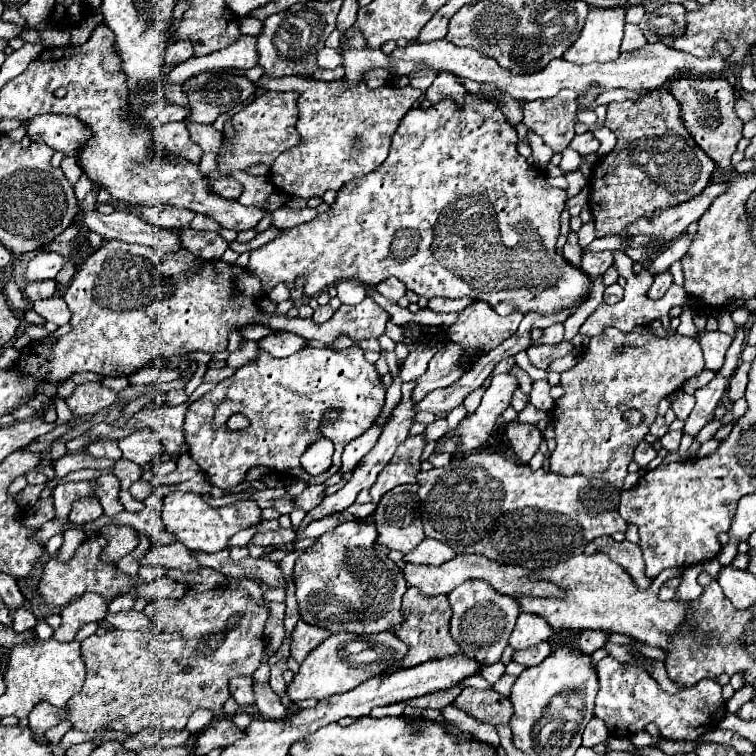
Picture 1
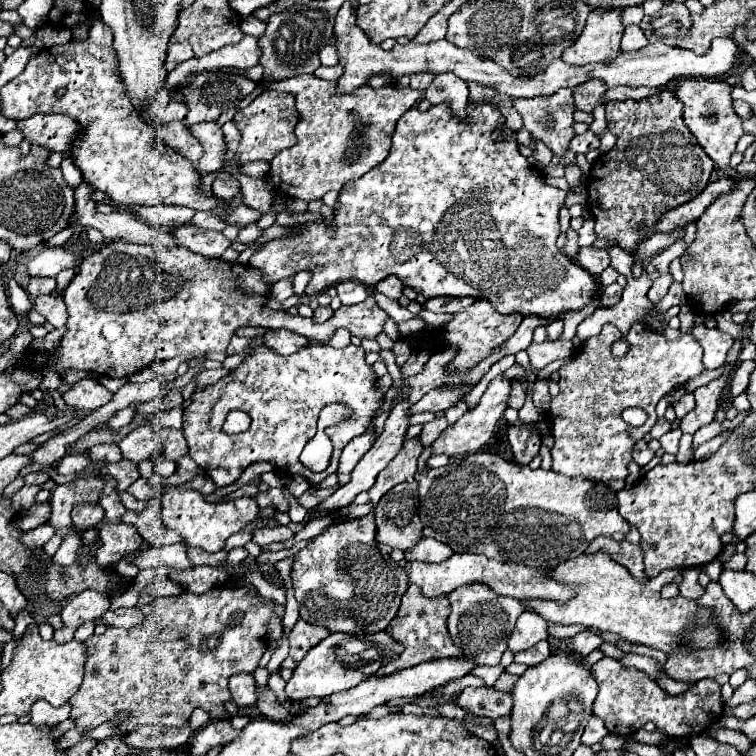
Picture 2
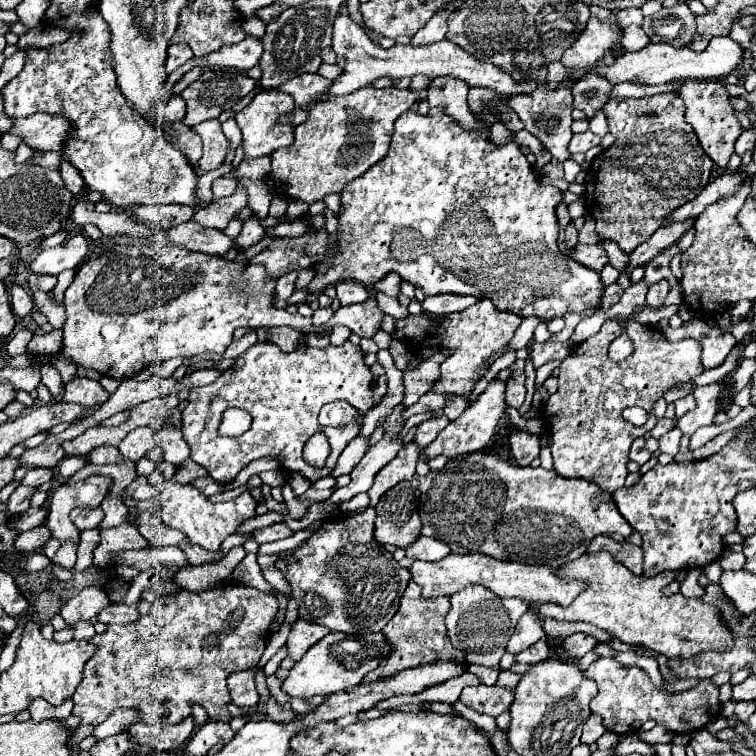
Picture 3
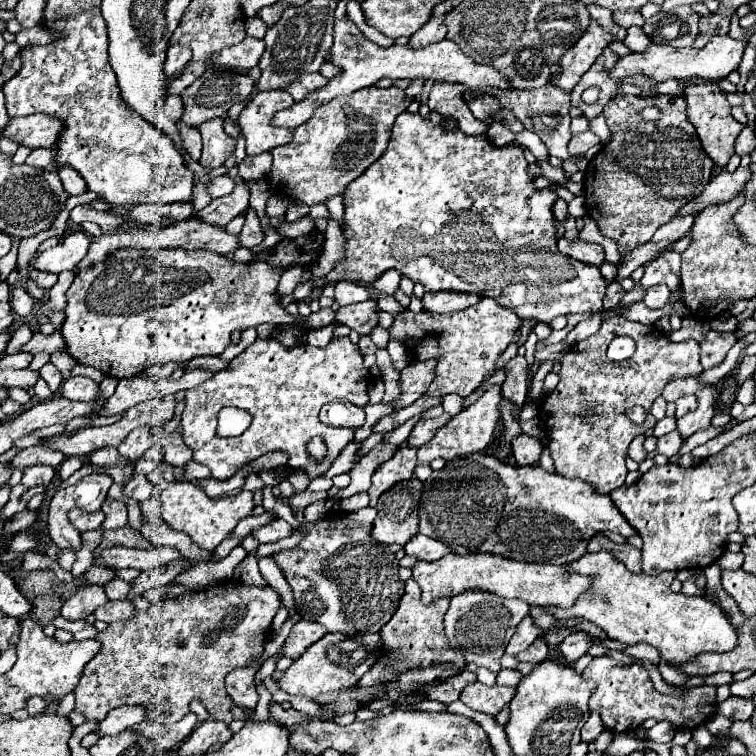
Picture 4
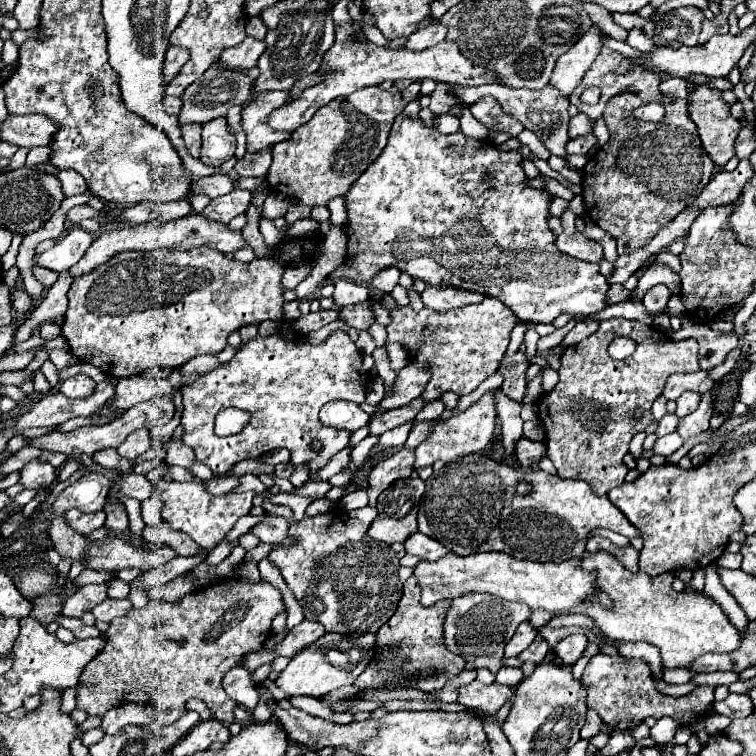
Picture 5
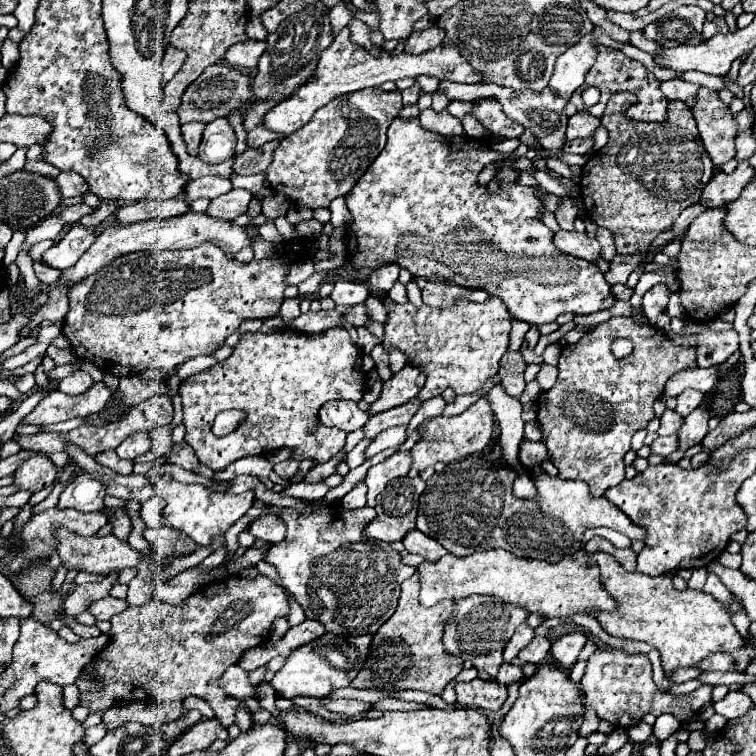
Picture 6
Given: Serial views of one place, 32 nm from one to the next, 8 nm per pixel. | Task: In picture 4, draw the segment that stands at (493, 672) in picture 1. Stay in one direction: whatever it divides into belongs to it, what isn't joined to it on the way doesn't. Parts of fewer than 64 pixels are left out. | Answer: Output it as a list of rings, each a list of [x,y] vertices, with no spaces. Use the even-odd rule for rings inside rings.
[[[467,664],[465,669],[474,672],[477,680],[484,685],[492,686],[496,683],[497,673],[485,667],[476,667],[474,664]]]

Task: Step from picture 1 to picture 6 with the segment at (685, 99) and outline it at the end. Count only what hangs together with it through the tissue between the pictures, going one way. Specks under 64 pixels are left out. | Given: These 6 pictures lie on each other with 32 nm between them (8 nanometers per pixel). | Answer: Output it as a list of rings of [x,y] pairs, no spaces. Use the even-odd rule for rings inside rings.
[[[700,88],[696,92],[696,106],[692,108],[692,116],[698,124],[702,144],[712,162],[716,166],[722,166],[732,160],[736,156],[734,138],[738,124],[732,118],[730,108],[718,98],[718,92]]]

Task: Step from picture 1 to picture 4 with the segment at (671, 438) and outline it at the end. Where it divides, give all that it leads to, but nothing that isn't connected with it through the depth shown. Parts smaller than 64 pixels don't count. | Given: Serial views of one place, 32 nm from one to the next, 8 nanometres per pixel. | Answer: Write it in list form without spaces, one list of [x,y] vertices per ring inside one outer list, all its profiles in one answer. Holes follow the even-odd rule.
[[[674,430],[674,432],[670,432],[670,434],[662,436],[662,438],[658,438],[658,452],[660,454],[674,456],[674,454],[678,454],[680,446],[682,446],[682,436],[680,436],[678,430]]]

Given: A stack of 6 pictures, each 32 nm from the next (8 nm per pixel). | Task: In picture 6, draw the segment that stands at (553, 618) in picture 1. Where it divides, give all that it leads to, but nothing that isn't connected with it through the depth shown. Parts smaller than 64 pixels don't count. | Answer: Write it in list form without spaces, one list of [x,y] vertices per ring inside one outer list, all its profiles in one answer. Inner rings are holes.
[[[606,552],[590,554],[588,556],[588,564],[600,568],[602,586],[606,588],[606,592],[618,604],[618,608],[614,612],[594,610],[590,614],[598,620],[602,630],[608,632],[610,636],[624,638],[624,640],[644,640],[644,642],[652,644],[654,648],[658,648],[658,652],[662,656],[662,668],[664,668],[666,674],[674,672],[676,668],[692,666],[692,664],[696,664],[698,660],[702,660],[704,656],[708,656],[712,652],[734,652],[734,650],[742,648],[744,638],[736,632],[736,628],[734,628],[734,624],[730,620],[728,610],[718,600],[714,600],[710,594],[706,594],[702,590],[692,590],[692,588],[686,588],[686,590],[680,592],[680,590],[676,590],[672,586],[672,576],[656,576],[656,578],[652,578],[652,576],[646,576],[646,574],[640,574],[640,572],[626,572]]]

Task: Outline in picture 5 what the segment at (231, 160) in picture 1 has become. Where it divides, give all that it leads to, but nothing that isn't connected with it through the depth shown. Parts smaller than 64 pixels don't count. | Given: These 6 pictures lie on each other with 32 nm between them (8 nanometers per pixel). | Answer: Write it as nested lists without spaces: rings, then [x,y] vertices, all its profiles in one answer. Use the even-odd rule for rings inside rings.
[[[264,92],[264,96],[256,96],[244,110],[242,110],[242,128],[248,140],[248,152],[260,152],[264,148],[272,148],[278,142],[290,140],[290,134],[284,130],[274,130],[268,126],[268,116],[288,104],[292,98],[288,92]]]

